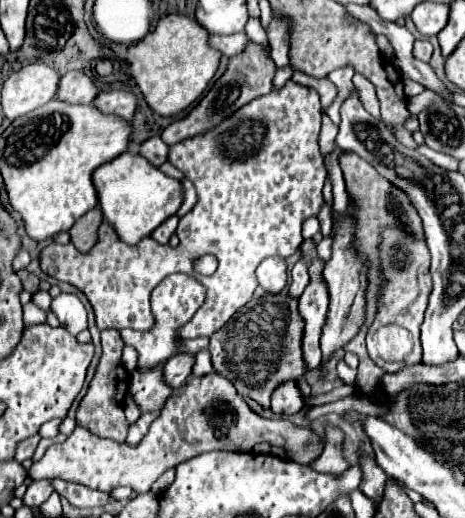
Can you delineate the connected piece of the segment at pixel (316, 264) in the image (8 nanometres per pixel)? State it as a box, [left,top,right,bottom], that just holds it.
[298,259,330,369]

